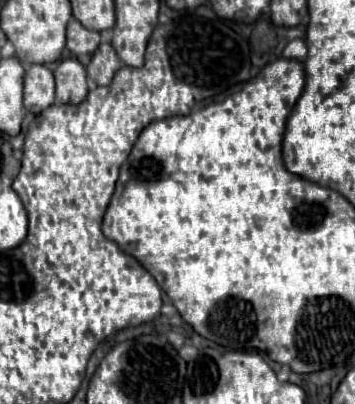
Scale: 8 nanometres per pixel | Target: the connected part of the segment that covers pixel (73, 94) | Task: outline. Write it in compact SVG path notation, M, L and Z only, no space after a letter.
M73 57L63 59L57 65L55 83L57 83L57 103L77 105L87 97L87 73L85 73L85 67Z

